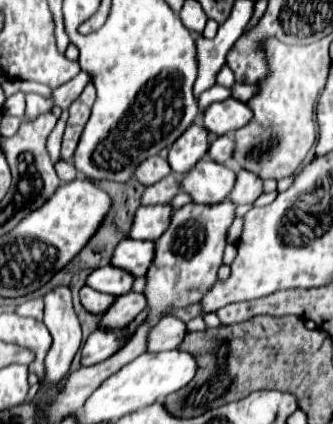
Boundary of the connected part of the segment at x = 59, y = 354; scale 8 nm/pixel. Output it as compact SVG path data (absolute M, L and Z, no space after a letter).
M59 285L55 289L51 289L49 293L45 293L43 297L45 301L45 315L43 315L43 323L49 329L51 337L53 337L53 345L45 357L45 367L47 367L47 377L43 381L45 387L53 387L59 381L65 379L65 375L69 373L71 361L75 357L75 353L81 347L81 327L79 327L79 319L75 315L73 309L73 301L71 301L71 289L67 285Z

